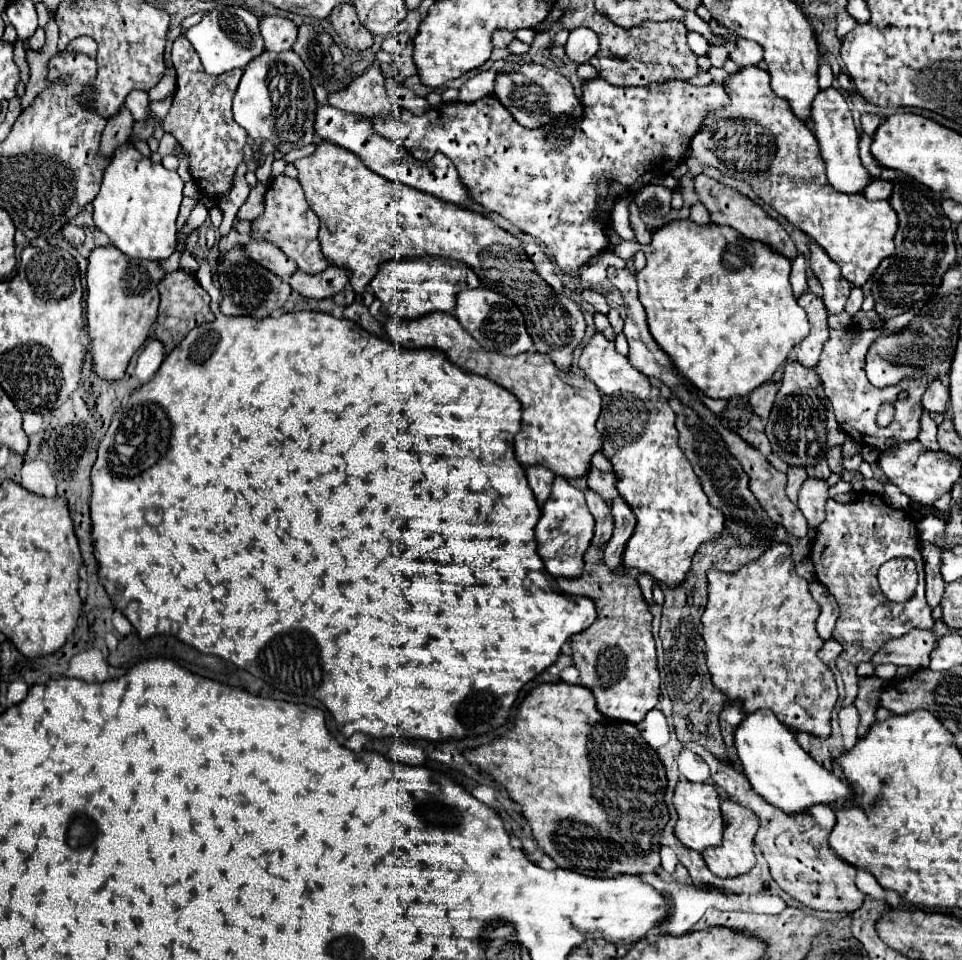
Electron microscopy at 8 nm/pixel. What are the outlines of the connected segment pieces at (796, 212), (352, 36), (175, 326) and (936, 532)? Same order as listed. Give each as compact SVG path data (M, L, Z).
M759 66L741 68L735 74L729 74L723 82L725 92L731 98L729 112L731 114L709 114L705 126L693 136L693 156L687 160L695 170L695 160L705 166L713 166L721 170L725 176L733 176L745 180L759 200L775 208L781 216L785 216L795 228L809 234L833 262L839 264L841 274L853 286L863 286L867 278L875 272L881 260L893 254L893 236L897 232L897 214L893 212L889 202L869 202L863 194L841 194L833 190L825 176L825 164L819 154L819 144L813 132L805 126L805 122L797 120L791 112L789 102L779 98L769 86L769 72Z
M341 4L337 6L331 16L329 16L335 32L343 40L343 44L355 52L363 52L371 48L373 36L369 30L365 30L355 14L355 8L351 4Z
M175 270L173 274L167 274L161 282L159 282L159 294L161 294L161 304L159 304L159 318L157 318L157 338L167 346L167 352L171 352L185 336L189 330L193 330L195 326L203 324L203 322L211 322L213 320L213 312L209 308L209 294L201 288L201 284L183 270Z
M931 514L931 516L925 516L917 524L917 528L919 528L919 536L921 536L923 542L935 542L945 530L945 520L941 520L939 516Z

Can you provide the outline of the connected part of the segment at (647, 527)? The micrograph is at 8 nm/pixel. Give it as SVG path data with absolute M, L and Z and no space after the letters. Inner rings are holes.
M599 332L587 342L579 358L579 368L601 392L603 406L597 430L603 438L603 454L615 468L621 498L629 502L637 518L633 536L625 546L623 568L637 568L657 584L679 588L697 548L723 532L725 516L709 504L699 478L677 446L675 412L649 412L647 400L653 388L649 378L637 372L629 364L629 358L621 356L615 344Z

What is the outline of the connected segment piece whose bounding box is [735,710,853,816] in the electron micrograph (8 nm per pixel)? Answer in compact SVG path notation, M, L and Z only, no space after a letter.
M757 710L749 716L745 716L745 720L739 724L737 732L735 732L735 748L739 754L739 760L743 764L745 776L751 782L753 790L757 794L763 796L765 802L769 802L771 806L779 808L781 812L789 814L789 816L799 816L805 814L809 808L817 806L817 804L837 804L839 800L853 802L853 790L849 784L845 784L841 778L837 778L835 774L831 774L829 770L825 770L823 766L819 766L795 740L793 732L789 728L785 728L771 710Z

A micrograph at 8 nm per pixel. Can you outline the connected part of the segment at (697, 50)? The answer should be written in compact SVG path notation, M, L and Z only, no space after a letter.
M689 32L687 40L689 40L689 46L691 46L691 52L693 52L695 56L703 56L703 54L705 54L705 50L709 48L707 40L705 40L705 38L701 36L701 34L697 34L697 32Z

